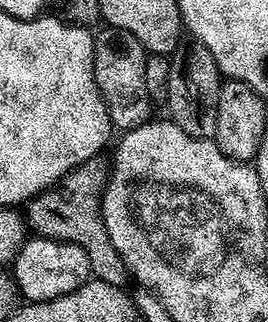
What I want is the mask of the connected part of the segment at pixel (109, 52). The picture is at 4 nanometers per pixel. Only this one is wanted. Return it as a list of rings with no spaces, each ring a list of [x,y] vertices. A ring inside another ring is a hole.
[[[103,26],[94,33],[95,49],[93,50],[93,74],[97,82],[97,90],[101,90],[101,98],[105,102],[105,110],[109,110],[109,118],[116,129],[126,130],[147,123],[153,116],[153,105],[149,98],[149,90],[145,90],[145,62],[149,53],[129,34],[129,30]]]

